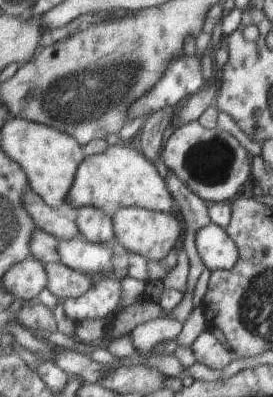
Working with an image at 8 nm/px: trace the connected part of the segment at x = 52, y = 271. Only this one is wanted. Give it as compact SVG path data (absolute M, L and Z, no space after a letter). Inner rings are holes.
M60 261L45 264L47 287L59 299L78 298L95 286L95 276L73 271Z

